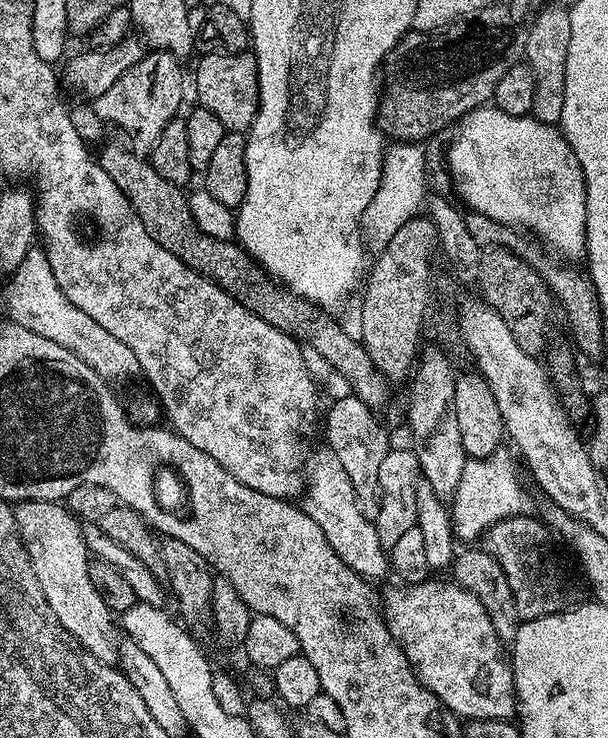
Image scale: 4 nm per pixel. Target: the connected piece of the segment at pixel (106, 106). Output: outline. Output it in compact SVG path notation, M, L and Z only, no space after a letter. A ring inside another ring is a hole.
M159 50L149 51L106 94L95 97L94 107L98 118L105 125L120 128L133 152L147 157L151 153L154 142L158 142L158 134L162 134L166 122L177 119L180 103L184 100L184 76L180 73L181 61L171 52Z

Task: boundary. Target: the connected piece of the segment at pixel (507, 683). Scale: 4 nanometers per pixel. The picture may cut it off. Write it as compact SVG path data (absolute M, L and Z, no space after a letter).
M429 578L422 584L396 586L382 592L382 611L390 634L406 654L410 666L416 671L416 677L428 687L446 705L455 716L465 721L507 720L517 715L516 687L512 657L505 641L494 634L494 626L482 602L470 590L455 582L443 584L440 578Z

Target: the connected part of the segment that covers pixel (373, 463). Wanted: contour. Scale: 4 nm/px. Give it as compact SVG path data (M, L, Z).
M345 394L328 408L328 418L324 426L327 447L338 454L338 462L342 462L342 470L350 478L350 486L354 486L354 494L358 498L358 506L362 514L373 522L378 518L380 506L380 487L378 486L378 470L386 459L390 447L388 432L380 425L377 413L366 406L358 397Z

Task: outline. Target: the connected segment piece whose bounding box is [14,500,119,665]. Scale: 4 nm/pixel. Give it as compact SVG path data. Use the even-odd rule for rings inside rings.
M21 500L14 511L18 534L30 556L30 566L34 566L34 578L38 578L42 594L46 594L54 618L62 622L64 629L88 653L94 654L103 664L115 665L119 659L118 630L112 622L113 613L90 583L90 557L81 521L63 503L54 500Z

